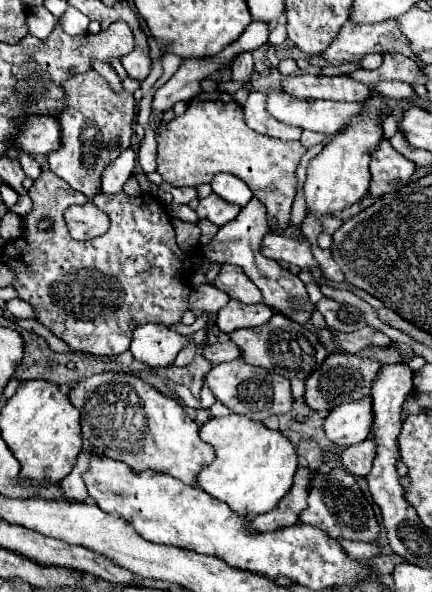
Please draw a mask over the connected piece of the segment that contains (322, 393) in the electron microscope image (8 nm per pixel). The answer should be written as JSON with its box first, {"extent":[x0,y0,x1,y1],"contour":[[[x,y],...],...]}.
{"extent":[306,345,402,411],"contour":[[[396,345],[388,347],[374,347],[374,349],[362,349],[360,353],[348,355],[348,353],[330,353],[326,361],[306,379],[306,405],[314,411],[330,411],[342,403],[360,401],[362,397],[370,397],[374,377],[378,377],[382,365],[386,363],[402,363],[402,351]]]}

